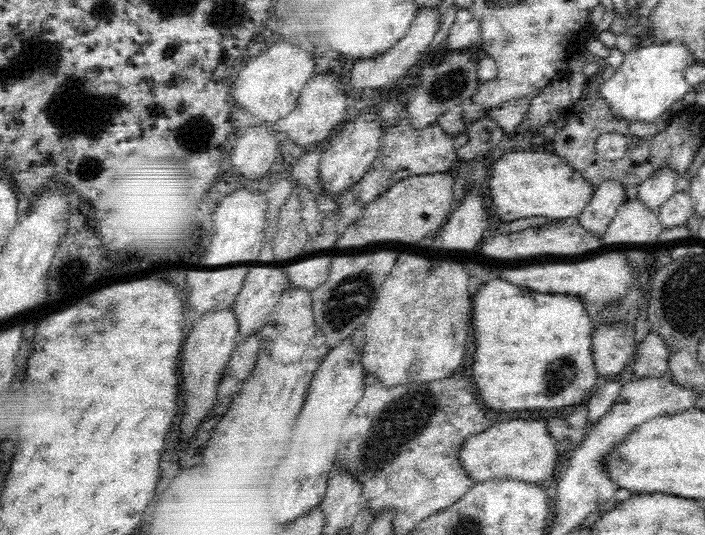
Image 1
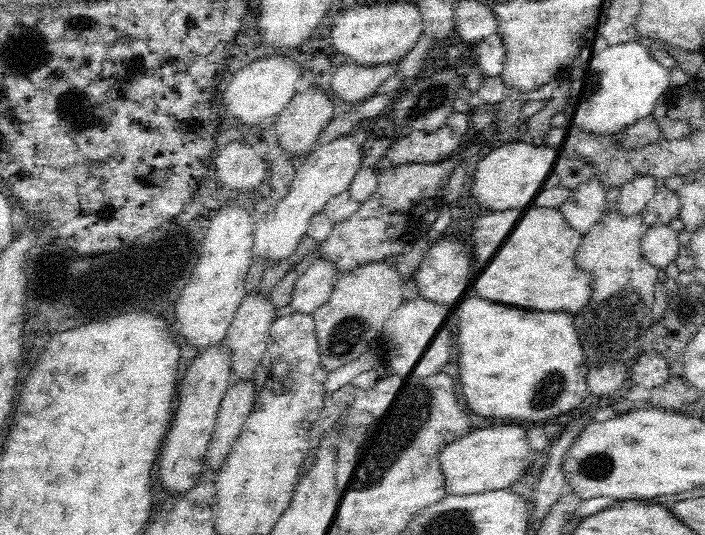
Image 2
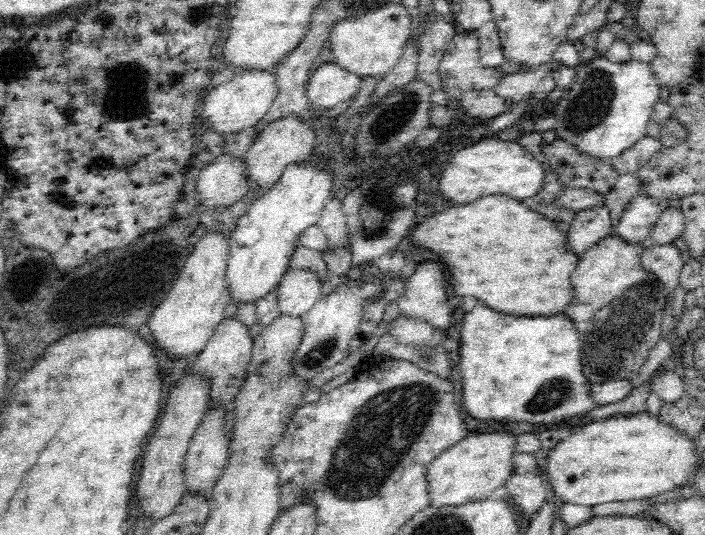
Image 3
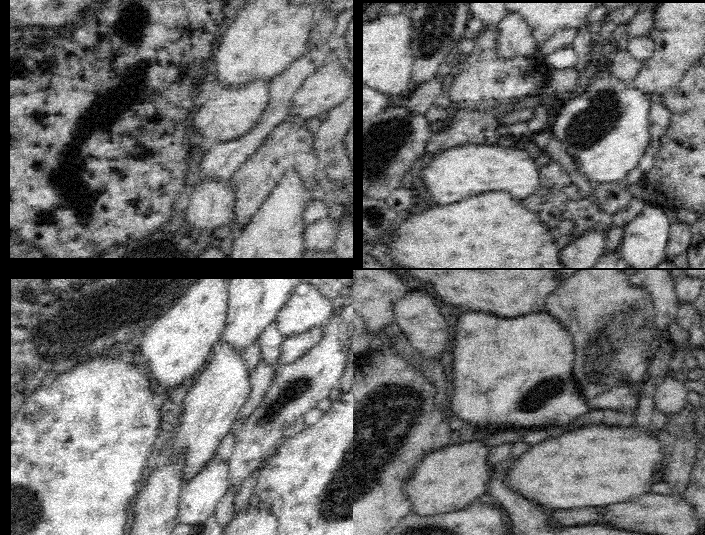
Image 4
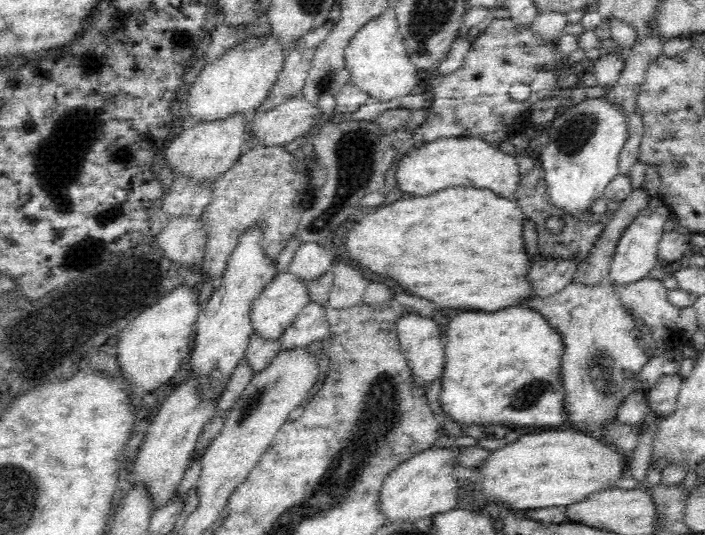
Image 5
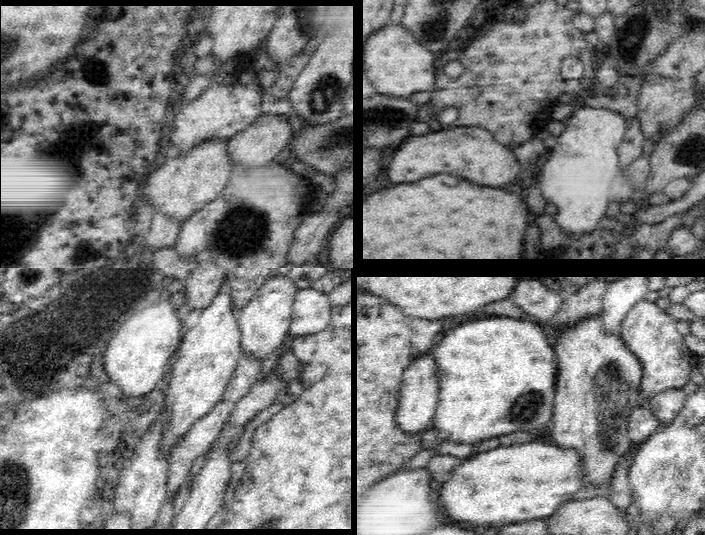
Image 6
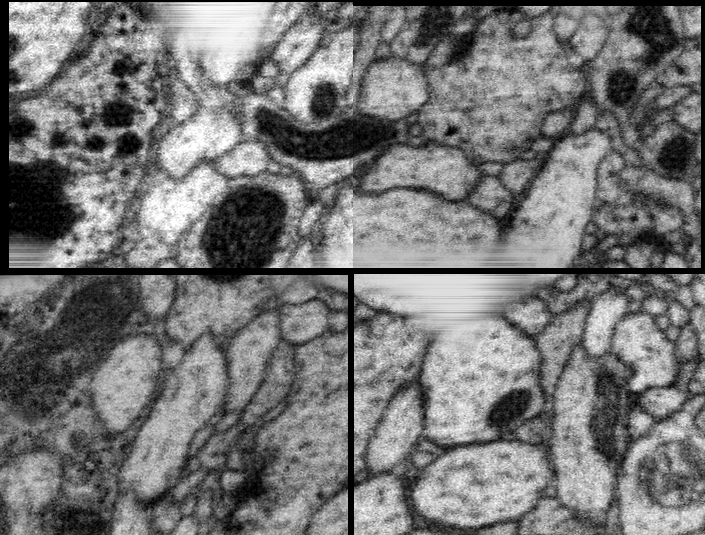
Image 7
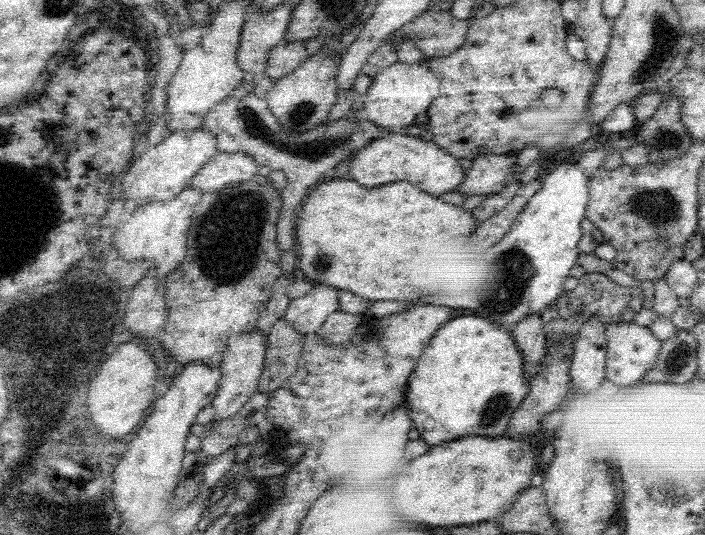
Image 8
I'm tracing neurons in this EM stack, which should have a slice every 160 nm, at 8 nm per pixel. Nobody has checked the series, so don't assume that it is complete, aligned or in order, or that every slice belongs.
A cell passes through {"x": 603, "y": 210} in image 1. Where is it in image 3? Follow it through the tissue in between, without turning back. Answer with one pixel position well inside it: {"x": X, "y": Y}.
{"x": 592, "y": 225}

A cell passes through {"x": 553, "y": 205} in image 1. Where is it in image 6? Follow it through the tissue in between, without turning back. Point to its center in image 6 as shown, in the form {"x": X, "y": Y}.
{"x": 469, "y": 153}

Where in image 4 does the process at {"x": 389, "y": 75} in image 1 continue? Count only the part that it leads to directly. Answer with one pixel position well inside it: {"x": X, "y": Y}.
{"x": 324, "y": 89}

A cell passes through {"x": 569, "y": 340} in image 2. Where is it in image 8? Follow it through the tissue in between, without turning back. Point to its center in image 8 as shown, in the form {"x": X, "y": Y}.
{"x": 469, "y": 382}

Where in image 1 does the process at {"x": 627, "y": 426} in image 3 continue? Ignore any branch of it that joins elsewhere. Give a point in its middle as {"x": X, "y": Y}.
{"x": 697, "y": 455}

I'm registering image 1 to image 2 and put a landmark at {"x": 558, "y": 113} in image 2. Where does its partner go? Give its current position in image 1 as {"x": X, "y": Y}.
{"x": 549, "y": 118}

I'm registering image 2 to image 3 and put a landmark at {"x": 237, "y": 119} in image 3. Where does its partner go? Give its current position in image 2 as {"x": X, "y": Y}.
{"x": 241, "y": 121}

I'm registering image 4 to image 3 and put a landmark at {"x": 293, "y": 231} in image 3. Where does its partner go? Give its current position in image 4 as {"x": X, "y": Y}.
{"x": 303, "y": 221}

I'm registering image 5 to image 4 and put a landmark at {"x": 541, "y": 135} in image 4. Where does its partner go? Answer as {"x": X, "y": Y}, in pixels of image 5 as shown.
{"x": 531, "y": 132}

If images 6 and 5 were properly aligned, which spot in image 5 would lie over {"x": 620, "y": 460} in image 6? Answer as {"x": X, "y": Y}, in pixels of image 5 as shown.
{"x": 616, "y": 451}

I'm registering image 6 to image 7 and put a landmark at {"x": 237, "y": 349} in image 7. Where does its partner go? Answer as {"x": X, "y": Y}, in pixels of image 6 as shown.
{"x": 240, "y": 336}

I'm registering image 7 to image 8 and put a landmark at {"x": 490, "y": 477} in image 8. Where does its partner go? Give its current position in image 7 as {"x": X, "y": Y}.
{"x": 491, "y": 483}

